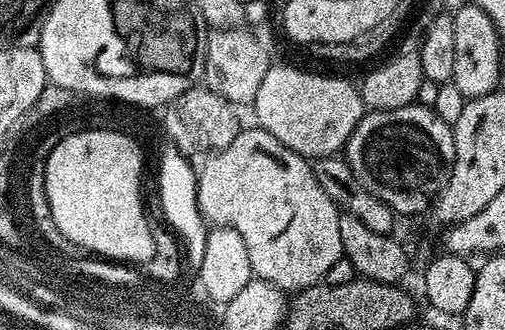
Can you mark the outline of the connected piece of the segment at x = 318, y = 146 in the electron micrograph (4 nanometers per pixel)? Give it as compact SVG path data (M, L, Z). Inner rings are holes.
M272 65L262 79L256 100L255 122L268 131L291 151L315 161L323 155L343 152L366 108L357 84L335 79L332 75L315 75L312 71L299 71L296 67Z

